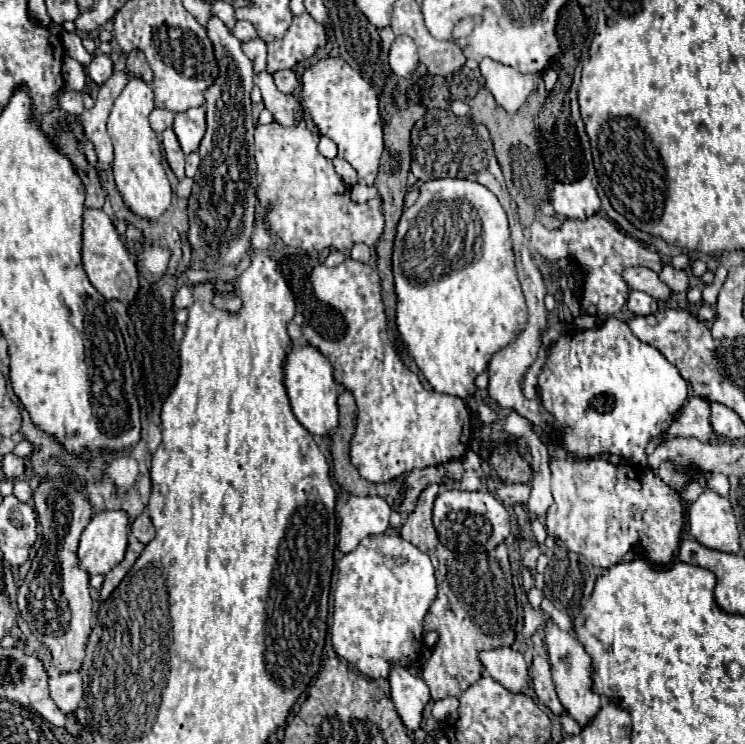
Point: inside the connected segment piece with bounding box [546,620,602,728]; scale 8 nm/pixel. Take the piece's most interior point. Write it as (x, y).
(571, 667)

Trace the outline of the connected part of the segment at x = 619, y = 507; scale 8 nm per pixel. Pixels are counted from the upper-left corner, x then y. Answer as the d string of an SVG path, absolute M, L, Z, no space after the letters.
M588 458L588 460L567 460L567 459L552 459L550 462L550 468L554 478L554 484L552 484L552 496L554 496L554 502L550 506L550 512L548 512L548 532L550 536L556 536L560 538L566 548L570 552L576 552L576 554L582 554L586 560L590 560L590 564L594 564L596 568L610 568L618 562L622 562L624 554L634 548L634 546L642 546L648 560L654 562L654 564L670 564L670 560L674 560L674 554L678 550L678 544L680 544L680 532L682 532L682 526L684 526L684 510L680 506L680 492L684 490L684 486L688 484L690 480L690 470L682 470L670 462L664 462L658 470L650 470L648 466L630 466L630 468L624 468L624 466L614 466L612 462L606 462L606 460L598 460L598 458Z

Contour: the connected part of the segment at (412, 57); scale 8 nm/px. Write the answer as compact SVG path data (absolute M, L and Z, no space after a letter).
M396 36L396 40L392 42L388 60L390 60L390 68L396 76L402 76L402 78L410 76L418 64L414 40L410 40L410 36Z

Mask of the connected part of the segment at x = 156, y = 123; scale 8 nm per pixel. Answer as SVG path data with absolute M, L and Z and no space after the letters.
M154 108L154 112L150 114L150 126L154 132L162 132L166 128L170 128L174 124L174 112L166 110L166 108Z

